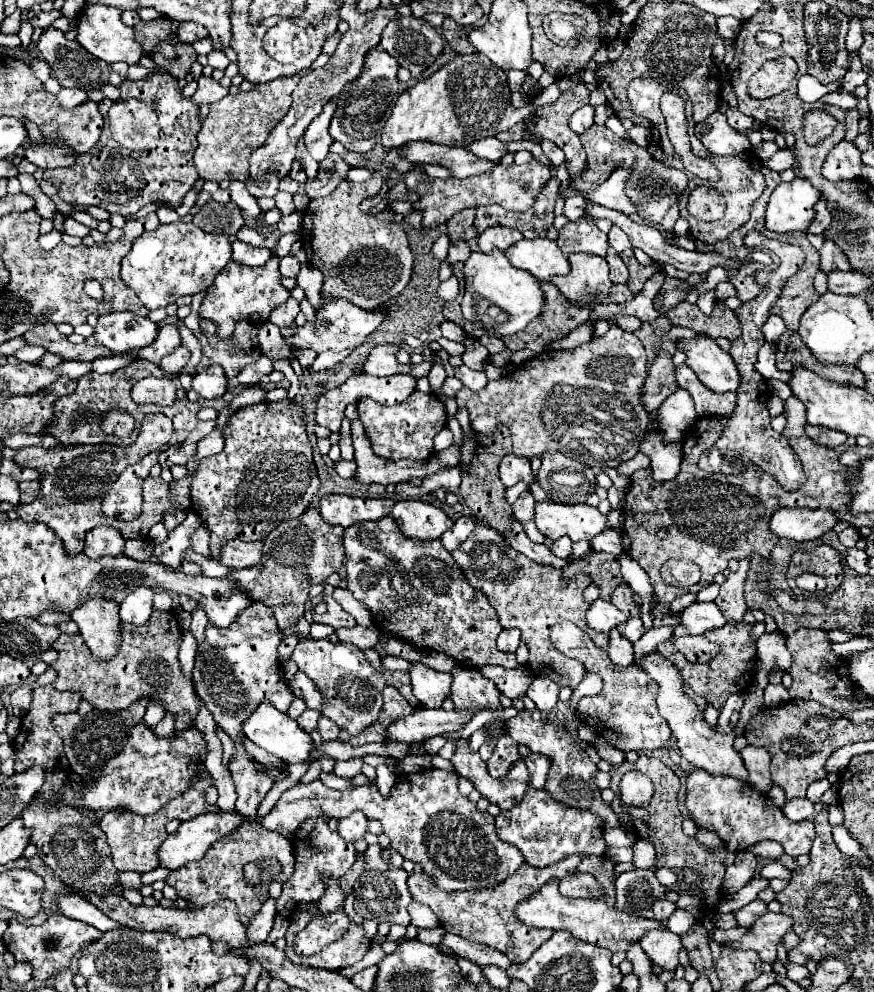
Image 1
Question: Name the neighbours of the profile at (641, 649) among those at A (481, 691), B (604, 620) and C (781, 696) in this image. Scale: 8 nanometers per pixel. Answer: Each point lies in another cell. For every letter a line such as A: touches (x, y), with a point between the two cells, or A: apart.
A: apart
B: apart
C: apart

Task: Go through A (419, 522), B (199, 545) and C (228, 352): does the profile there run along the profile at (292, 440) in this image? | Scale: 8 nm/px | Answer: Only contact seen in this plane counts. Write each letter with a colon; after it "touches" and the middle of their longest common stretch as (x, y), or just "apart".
A: apart
B: touches (209, 537)
C: apart

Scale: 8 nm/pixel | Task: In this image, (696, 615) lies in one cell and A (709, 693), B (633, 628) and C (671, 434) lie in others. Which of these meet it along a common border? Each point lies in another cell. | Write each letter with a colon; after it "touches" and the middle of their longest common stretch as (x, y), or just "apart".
A: touches (716, 628)
B: apart
C: apart

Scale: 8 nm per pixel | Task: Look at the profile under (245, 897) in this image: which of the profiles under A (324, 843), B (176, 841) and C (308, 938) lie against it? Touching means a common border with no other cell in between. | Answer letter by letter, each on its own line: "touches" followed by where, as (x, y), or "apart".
A: touches (293, 857)
B: touches (207, 849)
C: apart

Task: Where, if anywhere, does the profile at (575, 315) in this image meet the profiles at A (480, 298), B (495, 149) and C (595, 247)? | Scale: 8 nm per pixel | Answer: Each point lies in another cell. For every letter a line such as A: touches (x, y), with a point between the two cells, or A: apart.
A: touches (540, 314)
B: apart
C: apart

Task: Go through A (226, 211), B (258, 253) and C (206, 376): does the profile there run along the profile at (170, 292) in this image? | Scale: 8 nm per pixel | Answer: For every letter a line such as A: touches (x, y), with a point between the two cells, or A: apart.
A: touches (208, 232)
B: touches (231, 250)
C: apart

